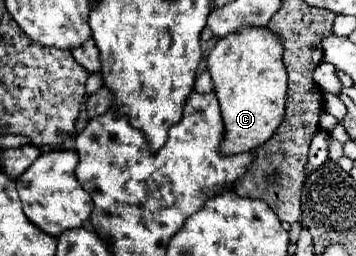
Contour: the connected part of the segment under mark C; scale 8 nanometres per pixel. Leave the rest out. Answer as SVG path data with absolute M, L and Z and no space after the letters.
M252 27L232 33L220 39L210 51L208 71L224 121L224 141L220 145L222 155L252 151L270 139L278 129L284 117L284 99L288 89L282 51L282 43L266 27Z

